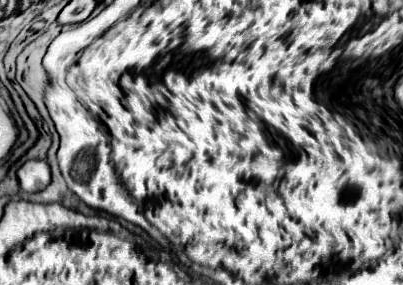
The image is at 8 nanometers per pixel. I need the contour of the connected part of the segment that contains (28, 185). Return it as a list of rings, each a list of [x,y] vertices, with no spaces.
[[[27,160],[19,170],[17,170],[19,186],[25,192],[39,192],[45,190],[45,186],[51,180],[51,172],[45,160]]]

